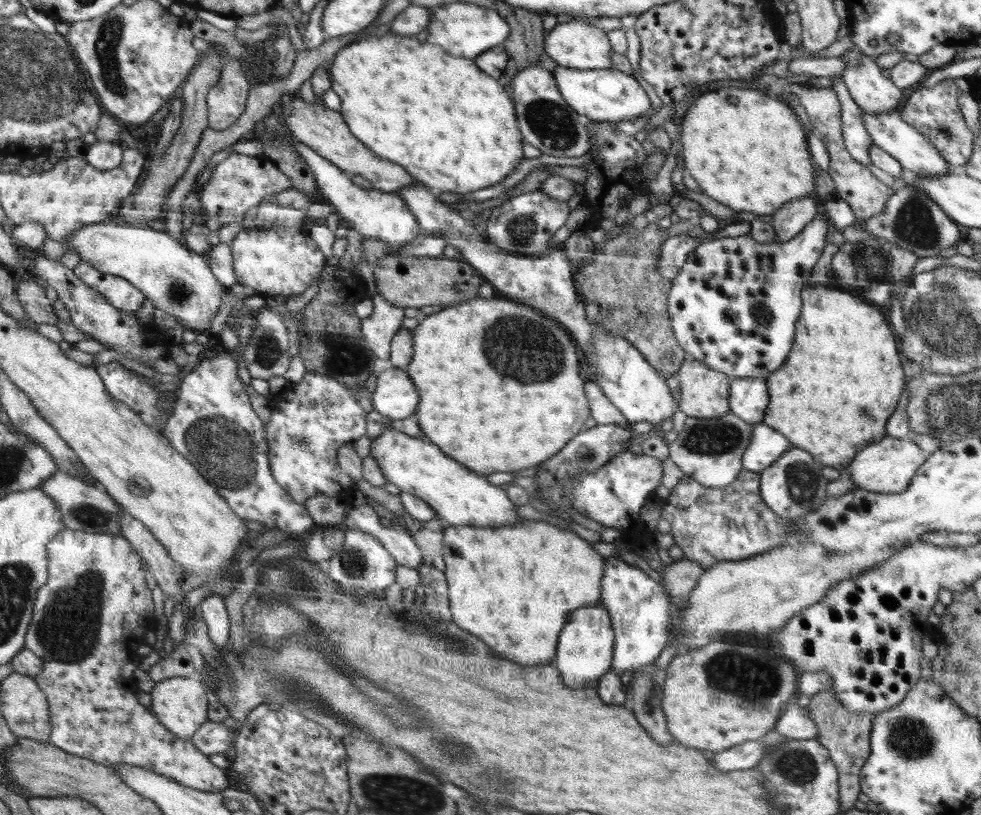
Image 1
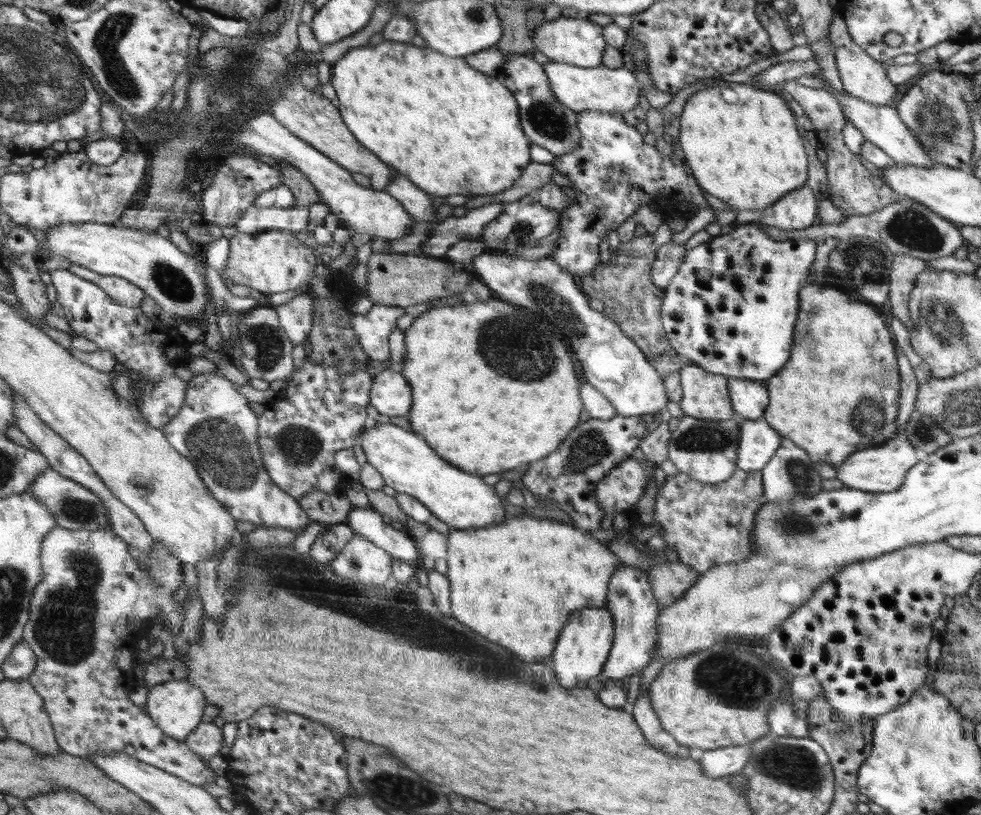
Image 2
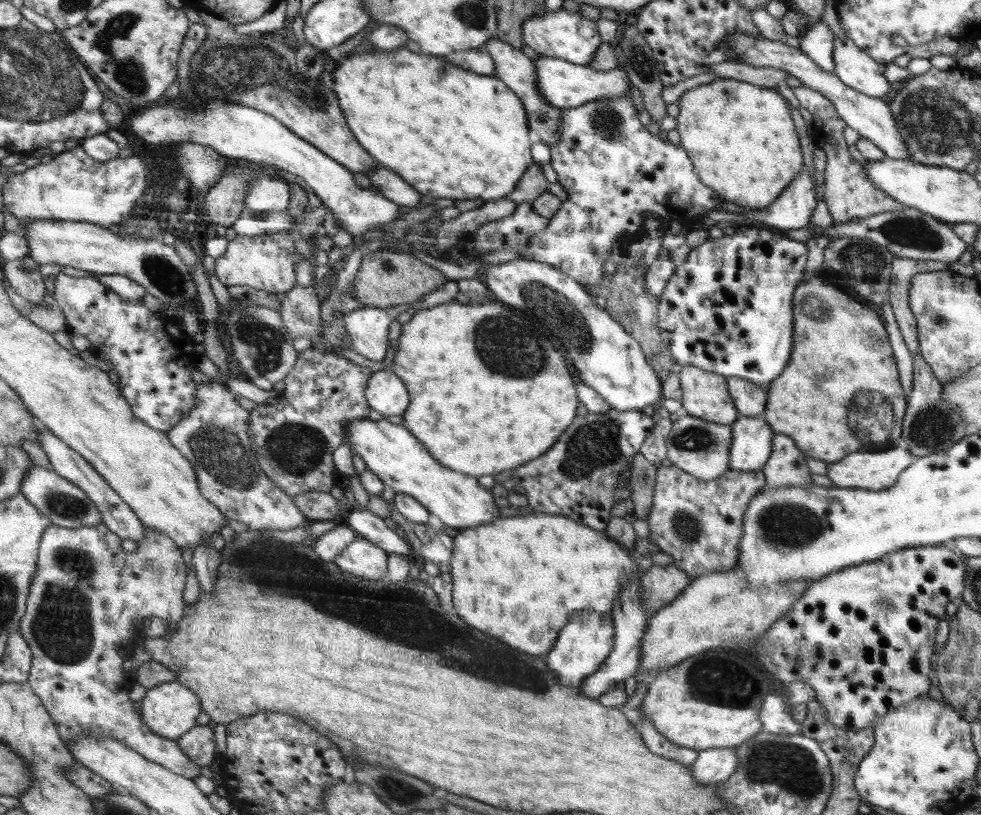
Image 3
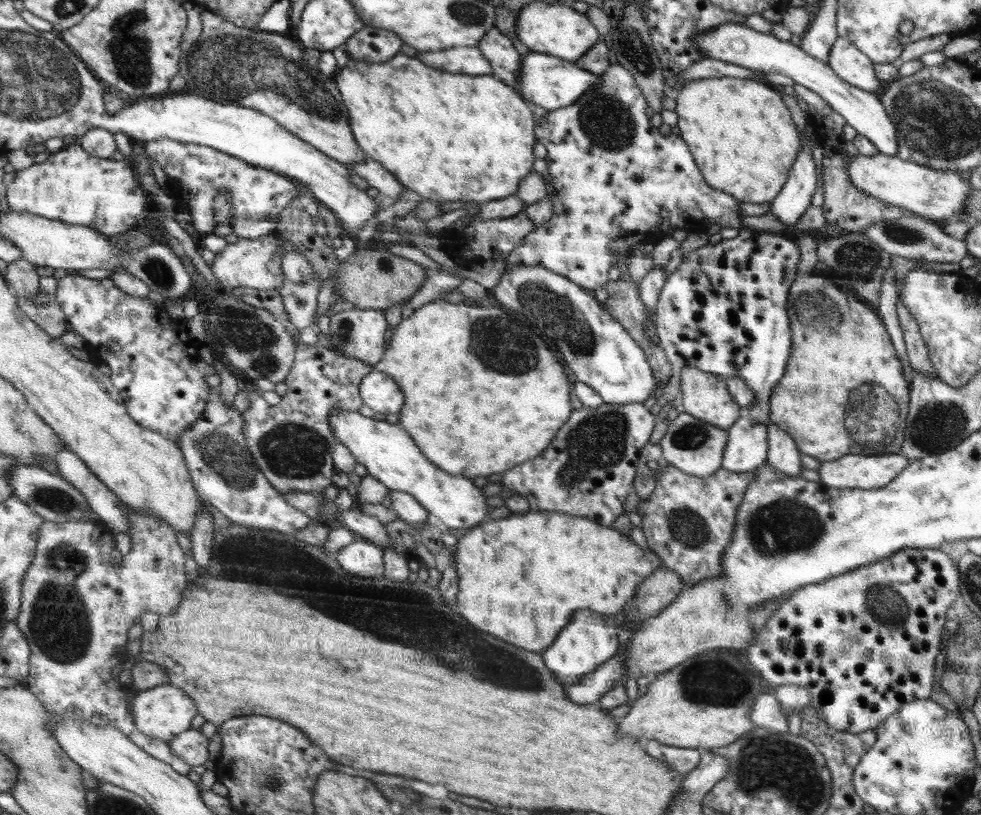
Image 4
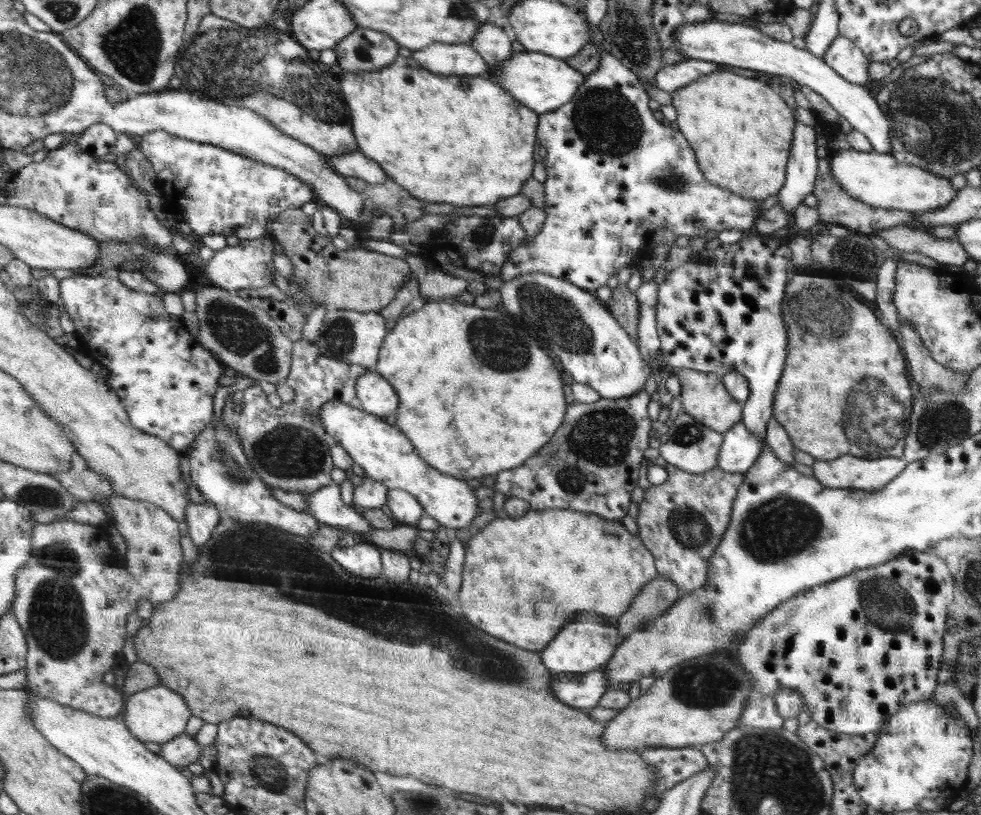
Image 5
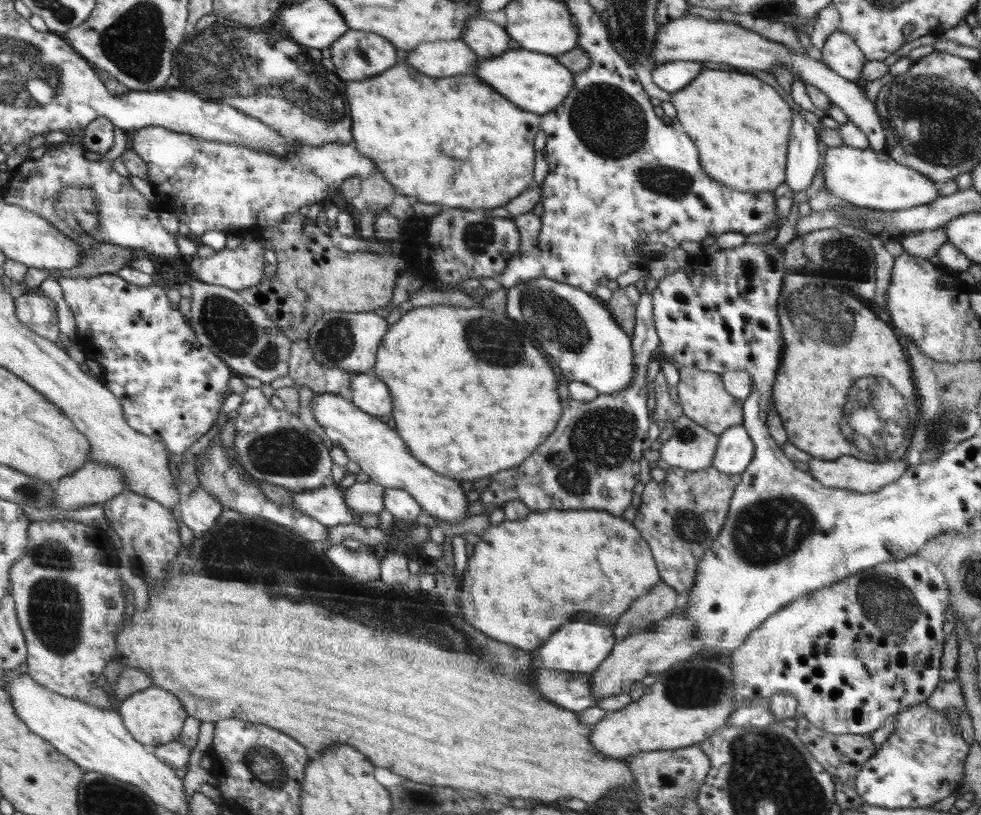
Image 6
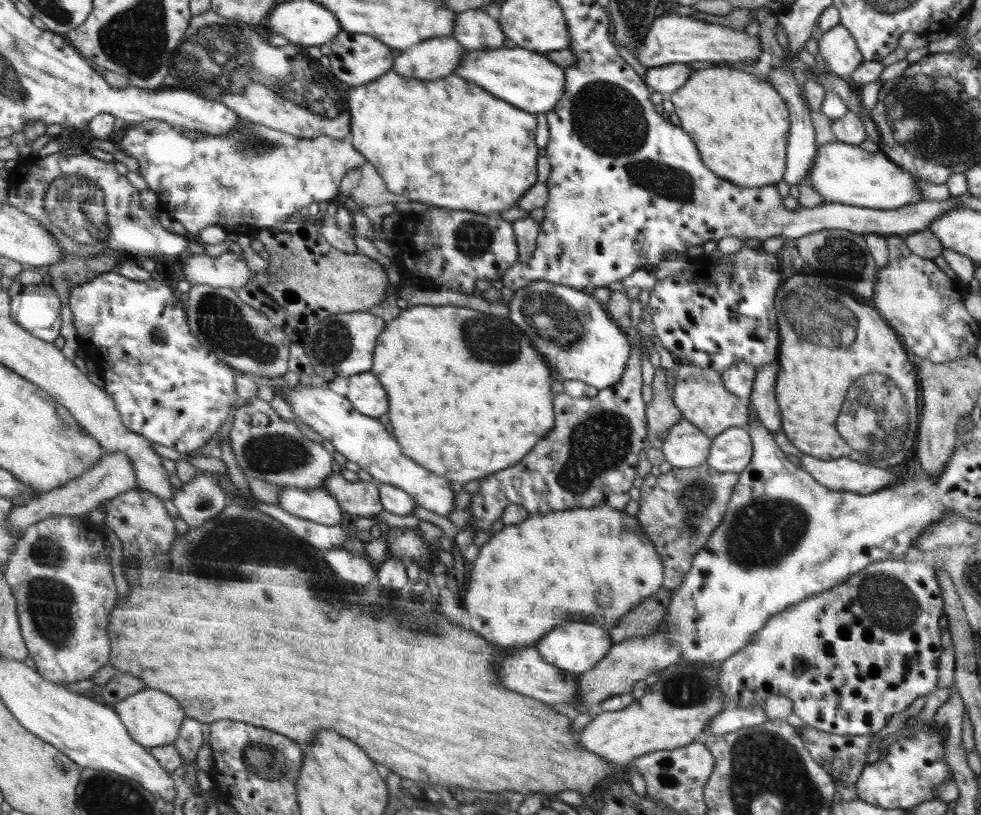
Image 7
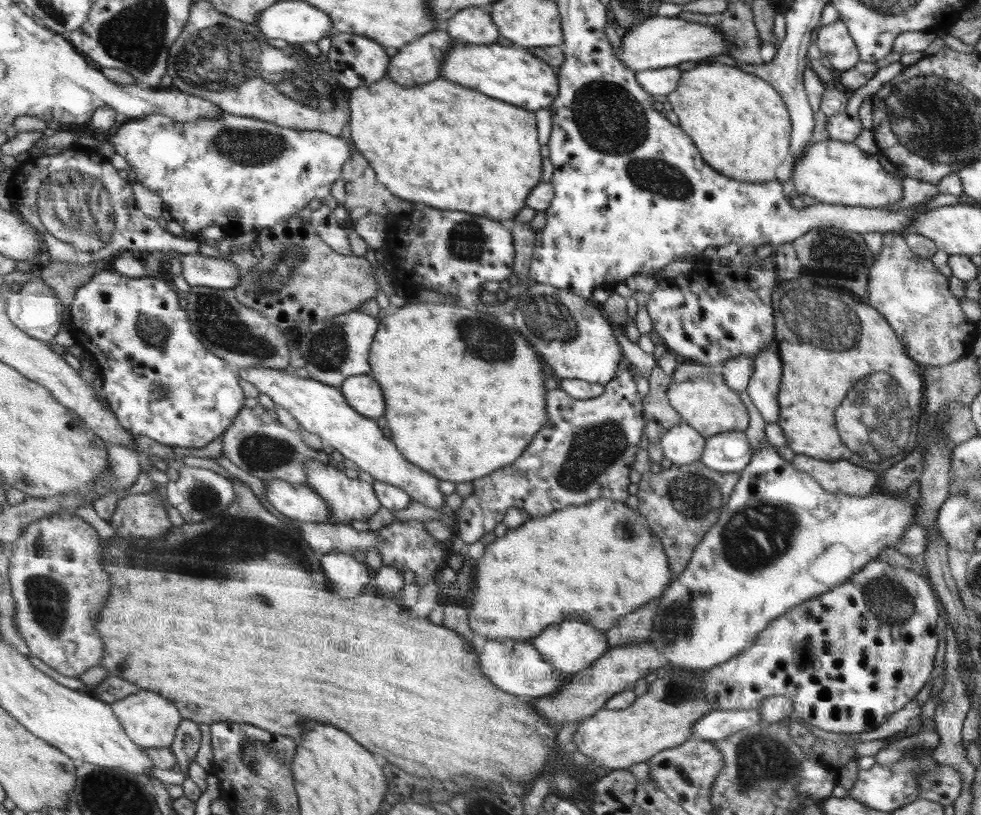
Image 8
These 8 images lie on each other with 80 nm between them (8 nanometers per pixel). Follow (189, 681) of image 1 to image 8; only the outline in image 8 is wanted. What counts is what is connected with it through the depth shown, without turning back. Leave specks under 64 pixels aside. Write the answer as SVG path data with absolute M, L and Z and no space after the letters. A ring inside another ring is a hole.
M140 689L130 697L113 702L111 709L116 718L122 722L123 729L126 730L129 738L144 750L146 748L170 748L170 744L173 744L172 740L174 740L174 730L182 722L183 717L171 699L164 698L156 691L146 689Z

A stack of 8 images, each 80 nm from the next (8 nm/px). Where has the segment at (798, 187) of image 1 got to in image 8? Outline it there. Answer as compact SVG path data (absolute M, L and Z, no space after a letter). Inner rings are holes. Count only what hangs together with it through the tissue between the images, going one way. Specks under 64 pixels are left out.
M701 62L696 68L681 74L676 88L667 97L672 105L671 115L694 140L708 165L742 182L761 183L777 178L778 168L788 156L790 146L791 120L785 102L778 93L771 83L759 75L721 63Z

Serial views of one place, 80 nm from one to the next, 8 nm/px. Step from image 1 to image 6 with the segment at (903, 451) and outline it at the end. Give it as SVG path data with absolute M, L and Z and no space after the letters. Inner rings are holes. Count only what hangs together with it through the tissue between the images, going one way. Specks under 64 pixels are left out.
M844 455L837 459L819 459L812 457L808 462L808 472L824 486L859 491L861 494L874 493L883 489L883 486L897 482L907 471L907 463L904 460L892 461L887 459L884 463L872 463L870 460Z

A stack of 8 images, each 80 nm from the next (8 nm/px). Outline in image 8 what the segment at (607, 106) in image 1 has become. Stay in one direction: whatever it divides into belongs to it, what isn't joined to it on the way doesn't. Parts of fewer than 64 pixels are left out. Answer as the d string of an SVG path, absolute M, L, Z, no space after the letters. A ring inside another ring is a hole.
M455 42L452 50L444 56L444 66L439 70L439 78L480 91L490 98L523 106L526 110L550 107L559 96L557 69L515 43L513 46L500 46L497 42L484 46L468 46Z

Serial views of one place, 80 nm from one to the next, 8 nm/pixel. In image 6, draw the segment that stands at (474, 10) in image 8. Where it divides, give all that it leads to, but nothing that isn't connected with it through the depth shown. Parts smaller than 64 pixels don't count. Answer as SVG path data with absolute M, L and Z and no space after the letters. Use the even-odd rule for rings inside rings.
M476 16L468 18L468 28L464 30L461 41L476 52L479 58L486 60L508 52L510 39L502 26L486 20L484 16Z

